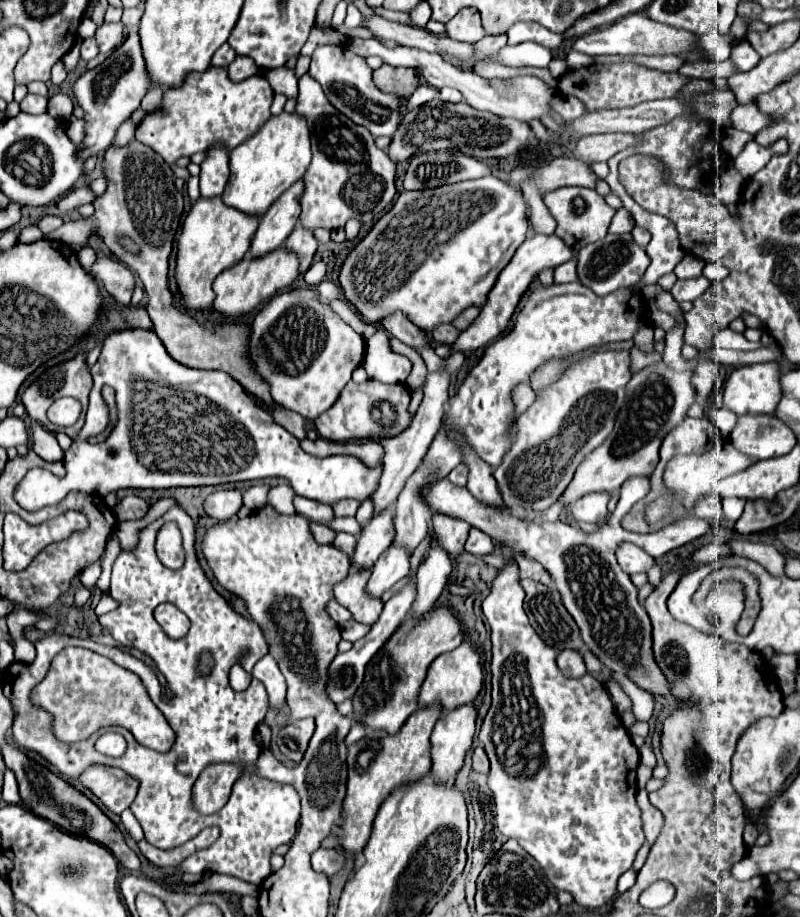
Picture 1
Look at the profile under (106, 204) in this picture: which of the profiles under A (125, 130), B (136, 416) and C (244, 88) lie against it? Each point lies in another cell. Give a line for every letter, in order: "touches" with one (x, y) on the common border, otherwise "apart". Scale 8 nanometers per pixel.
A: touches (123, 145)
B: touches (194, 367)
C: touches (154, 151)

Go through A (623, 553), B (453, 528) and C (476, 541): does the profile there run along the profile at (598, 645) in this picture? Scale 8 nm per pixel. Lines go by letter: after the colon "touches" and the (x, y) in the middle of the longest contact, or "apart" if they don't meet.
A: touches (632, 544)
B: touches (454, 518)
C: touches (484, 532)

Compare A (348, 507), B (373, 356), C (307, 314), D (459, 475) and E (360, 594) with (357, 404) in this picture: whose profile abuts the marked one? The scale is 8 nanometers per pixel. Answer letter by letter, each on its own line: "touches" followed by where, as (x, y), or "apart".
A: apart
B: touches (386, 383)
C: touches (335, 402)
D: apart
E: apart

